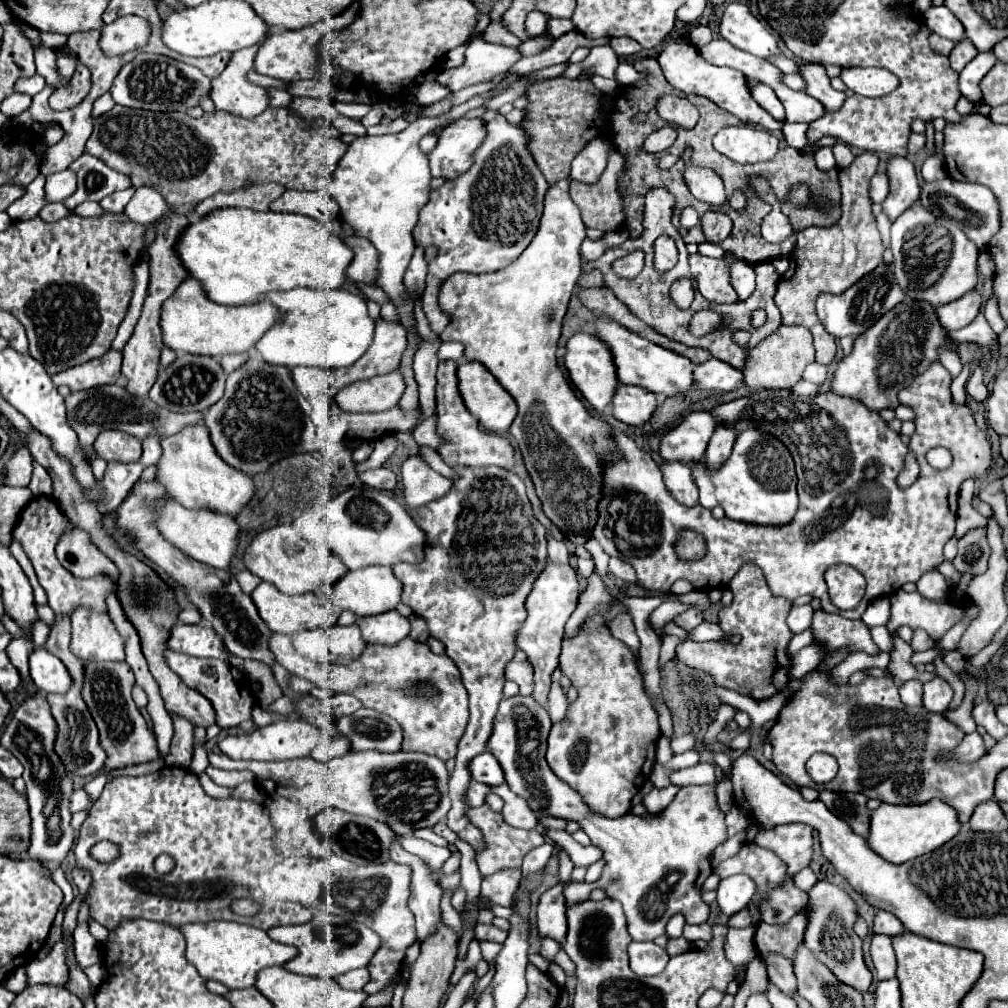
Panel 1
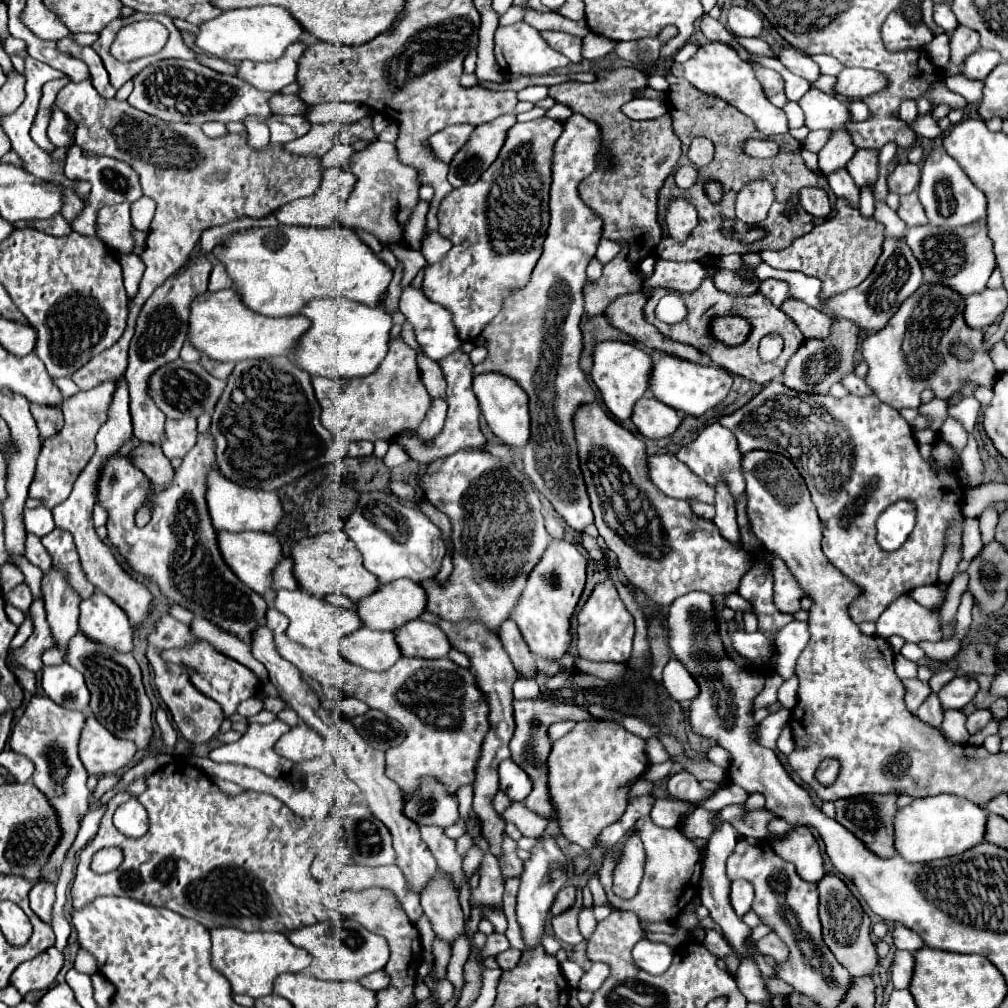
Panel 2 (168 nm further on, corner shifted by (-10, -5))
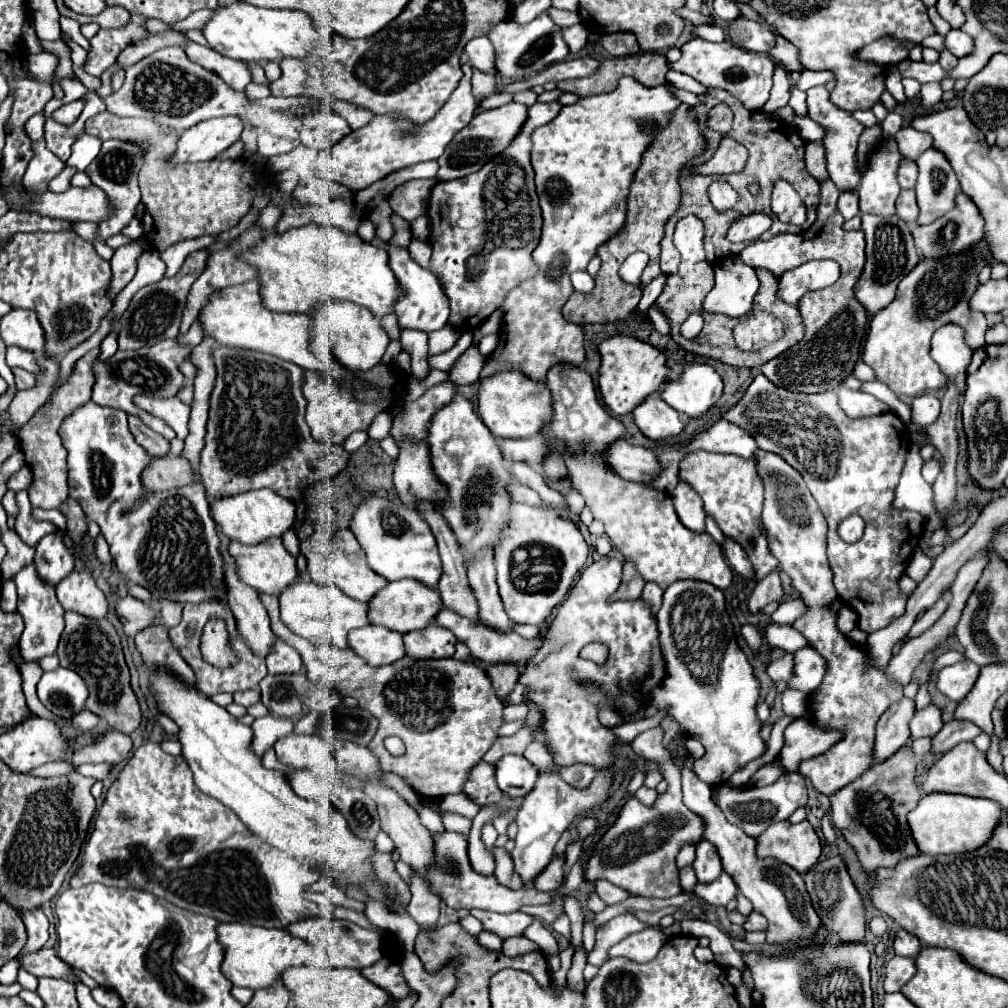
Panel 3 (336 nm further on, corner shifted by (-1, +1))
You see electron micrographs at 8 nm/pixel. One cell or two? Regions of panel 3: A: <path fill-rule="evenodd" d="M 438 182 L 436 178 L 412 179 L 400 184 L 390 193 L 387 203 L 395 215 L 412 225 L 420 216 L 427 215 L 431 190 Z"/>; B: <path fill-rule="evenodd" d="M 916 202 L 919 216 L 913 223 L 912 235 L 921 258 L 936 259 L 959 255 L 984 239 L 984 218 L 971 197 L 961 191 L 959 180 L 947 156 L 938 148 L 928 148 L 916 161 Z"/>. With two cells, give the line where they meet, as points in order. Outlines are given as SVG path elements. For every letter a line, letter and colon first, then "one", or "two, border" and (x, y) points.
A: one
B: two, border (960, 191), (954, 196), (954, 206), (949, 211), (926, 224), (916, 224), (913, 226)

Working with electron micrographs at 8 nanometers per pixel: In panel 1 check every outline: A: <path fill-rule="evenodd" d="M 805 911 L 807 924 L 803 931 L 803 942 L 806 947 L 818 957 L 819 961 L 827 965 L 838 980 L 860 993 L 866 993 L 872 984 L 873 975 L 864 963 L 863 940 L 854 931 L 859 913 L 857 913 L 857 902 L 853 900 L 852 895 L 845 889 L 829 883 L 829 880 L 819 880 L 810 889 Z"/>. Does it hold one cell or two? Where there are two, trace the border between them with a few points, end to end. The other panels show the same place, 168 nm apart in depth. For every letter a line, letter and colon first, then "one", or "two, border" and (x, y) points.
A: one

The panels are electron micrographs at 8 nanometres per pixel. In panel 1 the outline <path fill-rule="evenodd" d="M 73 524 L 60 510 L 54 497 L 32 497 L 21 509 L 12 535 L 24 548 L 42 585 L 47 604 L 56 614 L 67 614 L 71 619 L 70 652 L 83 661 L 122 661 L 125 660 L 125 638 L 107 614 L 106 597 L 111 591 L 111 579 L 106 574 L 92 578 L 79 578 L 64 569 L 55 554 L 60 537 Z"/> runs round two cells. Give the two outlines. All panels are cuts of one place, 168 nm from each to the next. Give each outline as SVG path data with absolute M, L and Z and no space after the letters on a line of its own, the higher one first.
M32 497L21 509L19 518L13 528L12 535L24 548L37 573L38 582L42 585L47 604L56 614L71 615L72 610L78 606L86 606L99 612L107 612L106 597L111 591L111 579L106 574L92 578L79 578L64 569L55 554L55 547L60 537L68 531L73 524L65 513L60 510L59 503L54 497Z
M78 606L71 615L70 652L83 661L125 660L125 638L107 612Z

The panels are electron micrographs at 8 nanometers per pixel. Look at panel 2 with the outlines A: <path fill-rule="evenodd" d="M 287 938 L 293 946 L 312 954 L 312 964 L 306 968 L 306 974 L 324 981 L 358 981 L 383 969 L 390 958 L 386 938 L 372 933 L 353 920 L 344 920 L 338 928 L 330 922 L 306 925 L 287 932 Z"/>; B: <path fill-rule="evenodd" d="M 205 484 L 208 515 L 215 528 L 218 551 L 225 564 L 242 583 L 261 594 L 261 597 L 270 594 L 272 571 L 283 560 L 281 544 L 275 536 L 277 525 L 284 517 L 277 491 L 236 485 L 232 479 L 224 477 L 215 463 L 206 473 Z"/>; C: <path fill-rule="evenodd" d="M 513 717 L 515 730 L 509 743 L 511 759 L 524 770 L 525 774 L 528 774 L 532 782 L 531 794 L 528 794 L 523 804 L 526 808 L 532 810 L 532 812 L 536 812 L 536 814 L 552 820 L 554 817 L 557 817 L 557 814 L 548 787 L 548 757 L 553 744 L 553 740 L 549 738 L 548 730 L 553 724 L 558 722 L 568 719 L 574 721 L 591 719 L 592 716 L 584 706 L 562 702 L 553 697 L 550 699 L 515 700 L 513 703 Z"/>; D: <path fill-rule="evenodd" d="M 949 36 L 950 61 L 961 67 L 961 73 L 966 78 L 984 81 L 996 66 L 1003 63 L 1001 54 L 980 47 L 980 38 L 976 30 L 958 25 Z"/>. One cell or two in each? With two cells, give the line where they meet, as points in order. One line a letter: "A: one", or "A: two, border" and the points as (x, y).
A: one
B: two, border (215, 530), (227, 529), (233, 532), (259, 530), (274, 533)
C: one
D: two, border (980, 48), (974, 50), (963, 61), (961, 67)

